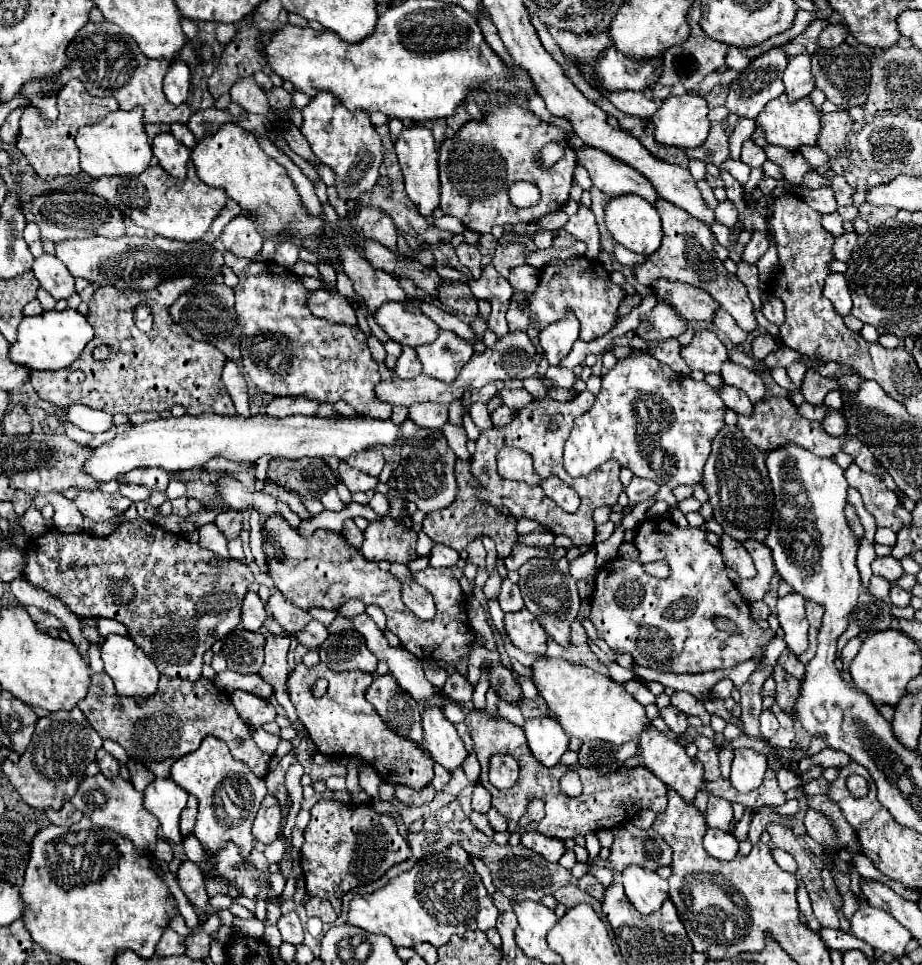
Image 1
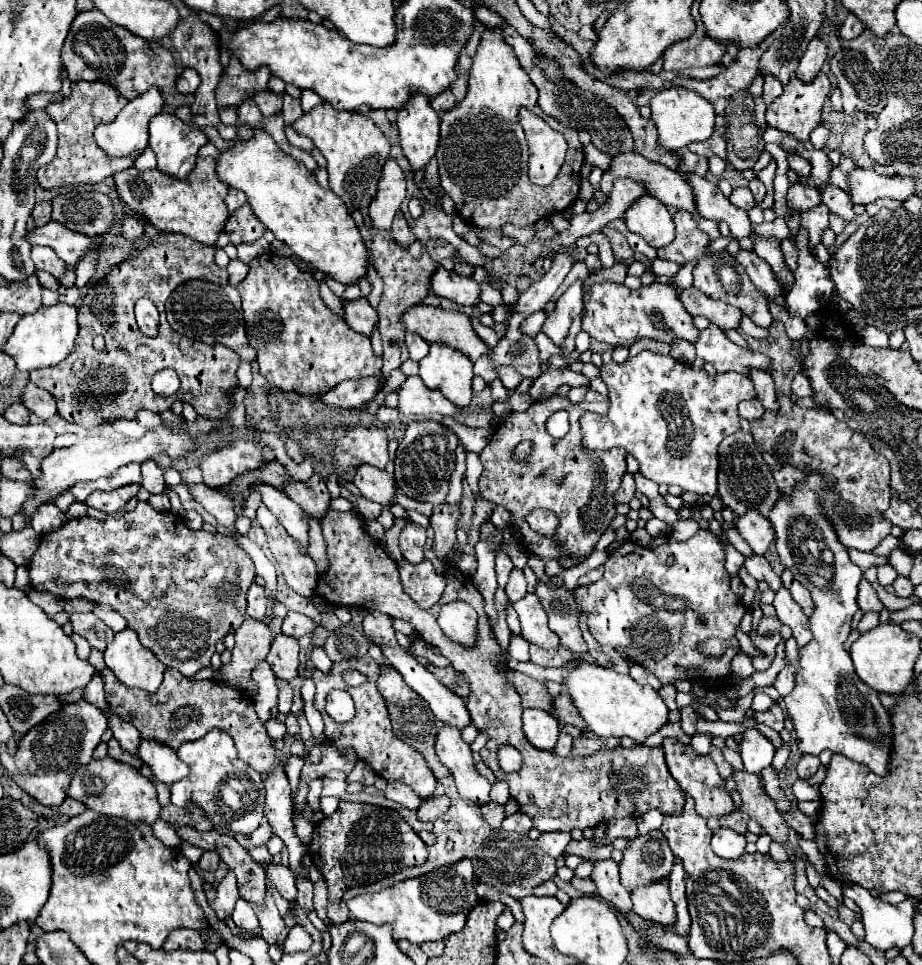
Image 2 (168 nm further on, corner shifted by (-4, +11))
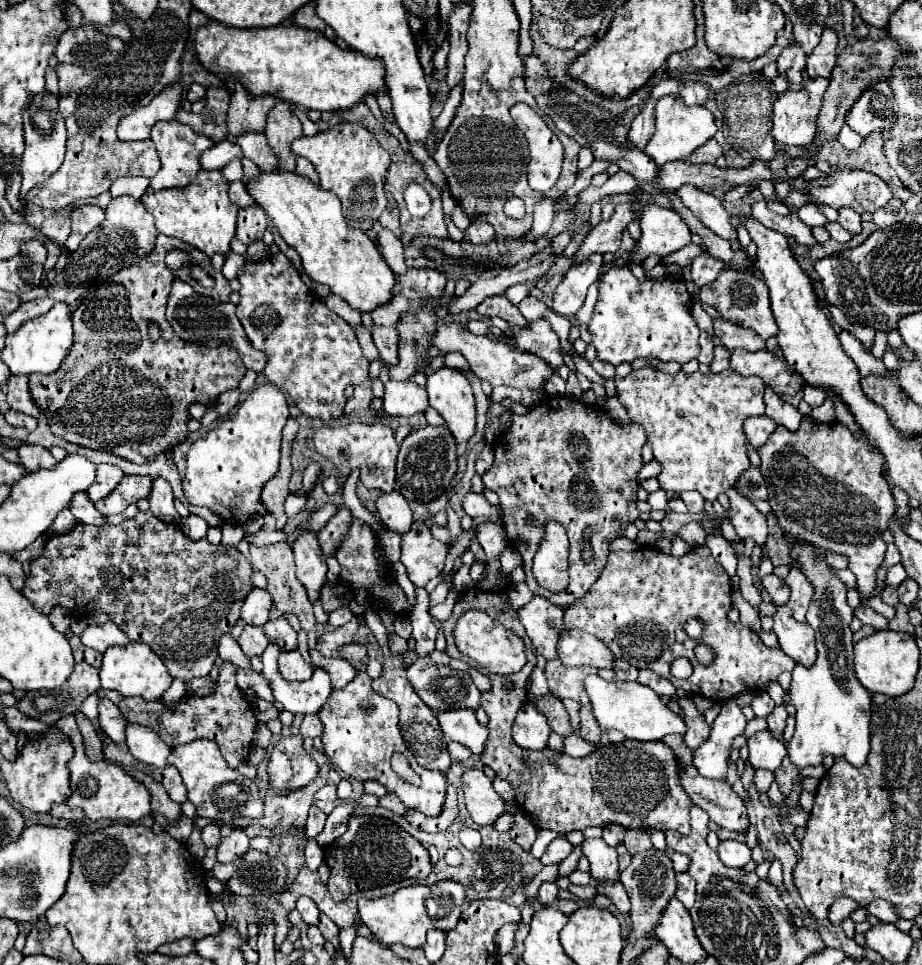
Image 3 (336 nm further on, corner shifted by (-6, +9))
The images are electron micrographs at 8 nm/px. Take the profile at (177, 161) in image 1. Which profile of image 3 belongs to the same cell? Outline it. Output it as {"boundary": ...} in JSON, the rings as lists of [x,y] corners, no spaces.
{"boundary":[[[177,120],[155,124],[155,128],[151,130],[151,140],[155,142],[157,154],[161,158],[161,170],[157,172],[155,178],[149,180],[149,188],[153,188],[153,190],[183,188],[185,184],[189,184],[201,170],[201,166],[199,166],[201,152],[213,146],[213,142],[207,140],[207,136],[199,136],[199,134],[191,132],[191,128],[187,128],[185,124],[181,124]]]}

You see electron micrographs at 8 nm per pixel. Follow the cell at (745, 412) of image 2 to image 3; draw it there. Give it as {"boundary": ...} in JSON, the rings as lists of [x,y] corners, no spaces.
{"boundary":[[[767,416],[747,418],[745,420],[745,436],[747,436],[749,446],[759,450],[767,442],[771,430],[775,430],[775,428],[777,428],[777,424],[771,418],[767,418]]]}

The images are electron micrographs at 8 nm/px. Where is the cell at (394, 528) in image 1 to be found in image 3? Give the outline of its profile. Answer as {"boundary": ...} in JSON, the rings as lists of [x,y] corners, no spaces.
{"boundary":[[[413,522],[411,530],[401,536],[401,562],[415,588],[425,588],[429,580],[441,574],[447,546],[433,538],[425,522]]]}

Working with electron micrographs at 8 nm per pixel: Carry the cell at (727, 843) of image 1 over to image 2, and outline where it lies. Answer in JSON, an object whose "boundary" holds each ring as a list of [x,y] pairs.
{"boundary":[[[717,828],[713,832],[711,846],[721,858],[739,858],[745,852],[745,836],[731,828]]]}

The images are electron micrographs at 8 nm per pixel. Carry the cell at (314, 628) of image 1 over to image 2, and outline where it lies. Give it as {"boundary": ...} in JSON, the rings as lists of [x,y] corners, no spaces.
{"boundary":[[[289,612],[285,622],[283,622],[283,628],[281,632],[287,634],[287,636],[293,636],[293,638],[301,638],[305,634],[313,634],[317,628],[317,624],[307,618],[305,614],[297,614],[297,612]]]}

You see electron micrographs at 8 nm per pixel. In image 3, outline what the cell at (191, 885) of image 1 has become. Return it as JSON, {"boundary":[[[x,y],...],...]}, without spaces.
{"boundary":[[[235,828],[227,838],[223,838],[223,842],[217,850],[217,860],[219,862],[235,862],[247,850],[249,850],[247,834],[243,832],[243,828]]]}

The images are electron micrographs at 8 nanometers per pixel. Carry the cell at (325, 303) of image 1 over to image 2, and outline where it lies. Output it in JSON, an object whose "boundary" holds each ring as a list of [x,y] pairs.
{"boundary":[[[343,300],[343,310],[345,310],[345,322],[361,334],[371,336],[371,330],[377,324],[377,312],[375,308],[365,300]]]}

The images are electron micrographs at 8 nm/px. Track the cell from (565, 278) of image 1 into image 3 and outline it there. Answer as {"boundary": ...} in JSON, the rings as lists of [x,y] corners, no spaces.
{"boundary":[[[613,266],[609,268],[599,284],[599,298],[595,304],[595,312],[589,324],[591,342],[597,348],[597,358],[603,362],[609,362],[613,366],[619,366],[621,362],[633,362],[635,358],[657,358],[661,362],[675,360],[679,364],[685,364],[699,356],[699,328],[691,316],[691,304],[693,296],[689,294],[685,280],[681,276],[667,274],[663,282],[645,278],[637,280],[627,266]]]}

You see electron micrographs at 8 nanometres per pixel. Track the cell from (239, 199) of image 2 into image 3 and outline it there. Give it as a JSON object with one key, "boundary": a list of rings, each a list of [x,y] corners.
{"boundary":[[[235,180],[229,184],[229,200],[233,204],[237,204],[239,208],[247,208],[247,206],[255,204],[255,200],[251,200],[251,194],[247,192],[247,184],[243,180]]]}

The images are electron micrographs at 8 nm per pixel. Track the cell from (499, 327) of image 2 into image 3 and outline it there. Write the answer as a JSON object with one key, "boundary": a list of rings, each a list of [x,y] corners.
{"boundary":[[[547,320],[529,322],[529,326],[525,326],[525,328],[513,326],[513,336],[515,336],[515,342],[521,350],[537,354],[545,362],[549,362],[553,368],[563,366],[559,338],[551,330],[551,324]]]}

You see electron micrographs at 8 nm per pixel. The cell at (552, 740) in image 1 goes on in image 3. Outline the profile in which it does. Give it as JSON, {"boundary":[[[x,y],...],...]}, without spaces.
{"boundary":[[[523,704],[511,728],[513,742],[525,750],[543,750],[547,746],[549,734],[551,734],[551,728],[545,716],[539,714],[533,704]]]}

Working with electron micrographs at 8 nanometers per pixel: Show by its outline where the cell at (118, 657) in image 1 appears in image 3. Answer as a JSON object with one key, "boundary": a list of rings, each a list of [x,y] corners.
{"boundary":[[[129,644],[125,648],[111,646],[103,654],[103,666],[101,666],[101,688],[103,690],[117,690],[121,696],[139,696],[143,700],[159,700],[161,694],[171,686],[173,678],[167,672],[167,666],[147,644]]]}

